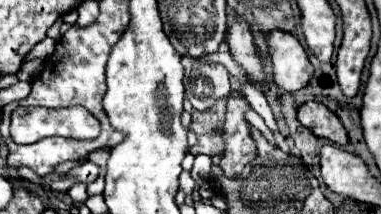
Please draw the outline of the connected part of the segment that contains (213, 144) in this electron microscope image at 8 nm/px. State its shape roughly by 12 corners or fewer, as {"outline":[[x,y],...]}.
{"outline":[[225,99],[193,111],[191,155],[223,155]]}

